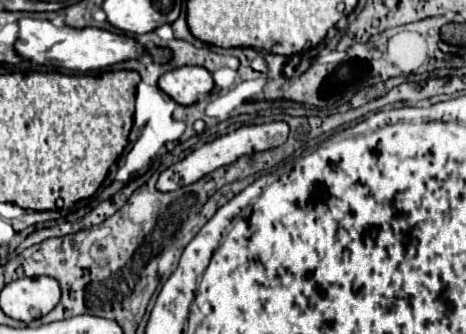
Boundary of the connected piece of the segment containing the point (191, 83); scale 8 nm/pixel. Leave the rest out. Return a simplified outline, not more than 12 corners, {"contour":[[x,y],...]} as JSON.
{"contour":[[201,66],[169,70],[159,88],[183,106],[215,84]]}

